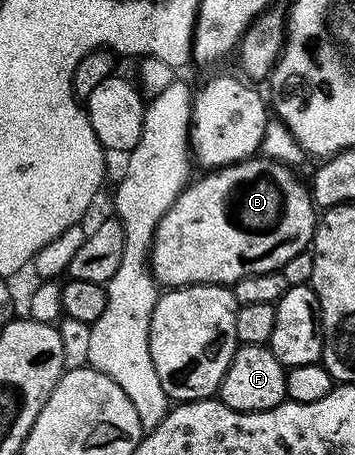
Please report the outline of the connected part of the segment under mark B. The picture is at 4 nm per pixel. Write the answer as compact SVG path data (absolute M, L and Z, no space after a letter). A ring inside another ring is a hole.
M262 154L226 164L224 168L206 171L186 186L154 232L149 253L153 279L170 289L191 284L224 284L232 286L244 276L276 272L295 254L312 245L319 219L318 209L306 181L297 180L297 172L288 164L270 160Z

